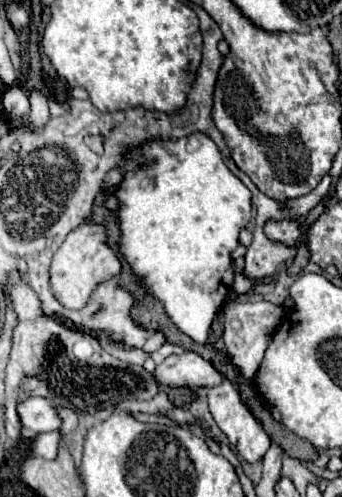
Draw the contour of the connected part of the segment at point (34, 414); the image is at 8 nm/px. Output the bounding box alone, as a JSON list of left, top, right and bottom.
[17,398,61,440]

